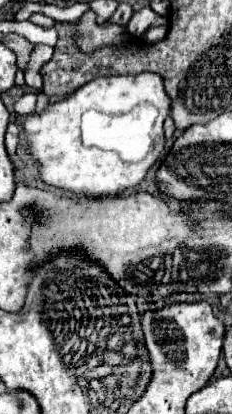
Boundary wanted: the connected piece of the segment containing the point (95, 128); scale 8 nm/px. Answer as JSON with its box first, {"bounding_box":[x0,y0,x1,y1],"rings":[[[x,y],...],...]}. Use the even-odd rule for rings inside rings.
{"bounding_box":[23,74,171,198],"rings":[[[159,74],[99,76],[69,98],[49,104],[45,112],[23,118],[23,128],[43,182],[99,198],[117,196],[145,180],[149,168],[163,154],[163,120],[169,112],[171,98]]]}

